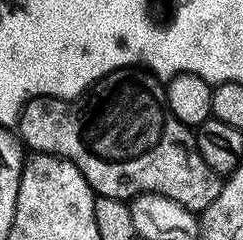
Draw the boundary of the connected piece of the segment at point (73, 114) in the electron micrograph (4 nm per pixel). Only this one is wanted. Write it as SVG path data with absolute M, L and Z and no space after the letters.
M119 71L117 73L109 73L107 77L102 78L97 85L93 86L92 94L81 98L80 103L74 99L65 97L34 97L31 101L22 107L21 113L18 115L16 122L16 133L20 138L21 144L27 150L34 153L47 153L53 157L62 157L65 161L71 161L76 168L82 172L84 179L88 179L90 188L95 194L100 197L119 197L122 201L129 202L138 194L146 192L162 193L164 196L171 197L176 203L182 204L184 207L193 210L201 211L207 209L212 203L212 199L216 199L216 195L220 195L224 184L223 178L214 169L208 167L208 163L204 163L204 155L200 155L200 147L196 147L196 139L194 138L195 130L191 126L180 123L180 119L172 116L165 118L166 122L158 129L158 105L160 109L160 97L154 94L154 89L146 81L141 81L137 77L137 72L134 71Z

